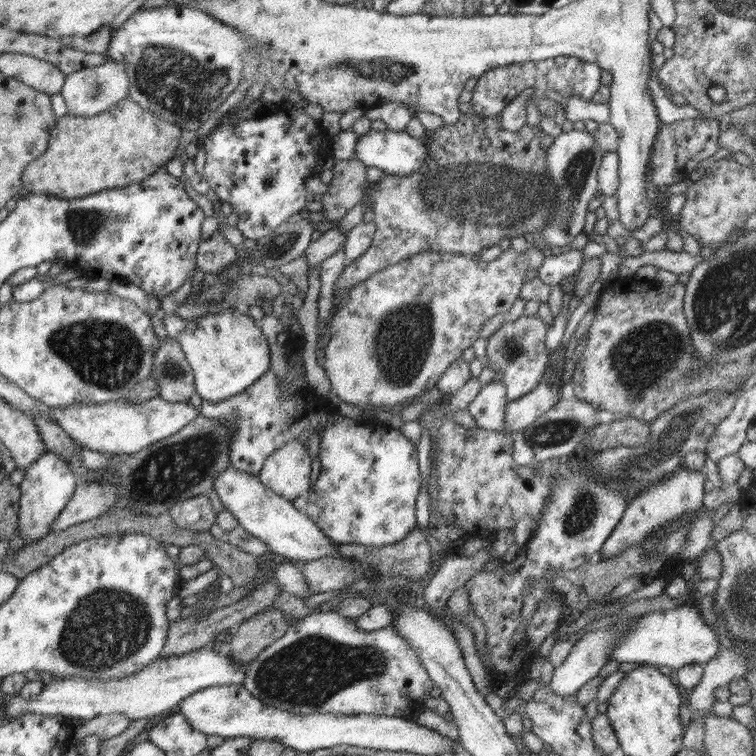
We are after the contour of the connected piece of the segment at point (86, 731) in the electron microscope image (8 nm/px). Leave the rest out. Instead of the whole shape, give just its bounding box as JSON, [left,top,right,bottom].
[76,714,131,740]

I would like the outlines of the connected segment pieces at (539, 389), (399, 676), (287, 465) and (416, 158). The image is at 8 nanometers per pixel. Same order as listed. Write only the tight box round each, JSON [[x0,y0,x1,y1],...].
[[505,381,562,434],[242,609,434,717],[259,438,312,501],[353,128,426,176]]

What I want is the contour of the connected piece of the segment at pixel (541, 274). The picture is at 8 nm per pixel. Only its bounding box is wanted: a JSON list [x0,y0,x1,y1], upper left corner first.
[538,249,583,284]

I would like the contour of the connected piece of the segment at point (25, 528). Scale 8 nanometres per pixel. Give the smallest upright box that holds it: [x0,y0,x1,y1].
[18,450,80,539]

